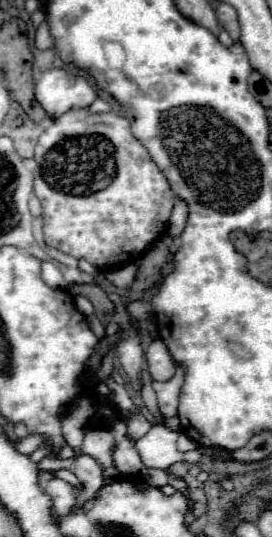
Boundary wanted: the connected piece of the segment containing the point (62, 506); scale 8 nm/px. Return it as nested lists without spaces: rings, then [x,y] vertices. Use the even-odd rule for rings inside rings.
[[[52,478],[44,484],[44,490],[48,492],[48,496],[52,496],[52,510],[58,518],[70,514],[72,508],[76,506],[78,494],[68,482],[64,482],[60,478]]]

